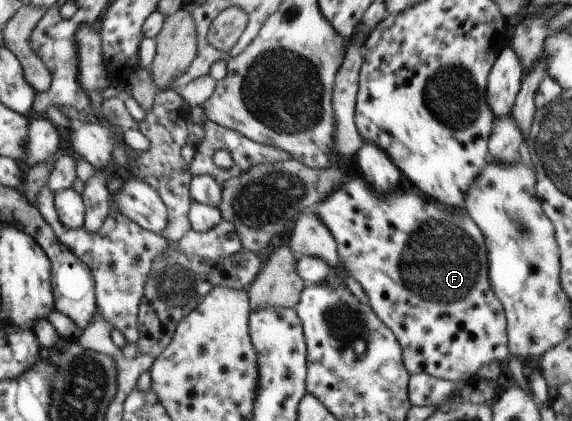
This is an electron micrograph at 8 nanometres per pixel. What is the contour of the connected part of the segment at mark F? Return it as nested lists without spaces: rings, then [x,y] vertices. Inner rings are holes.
[[[354,172],[354,178],[342,183],[324,202],[316,206],[316,214],[322,220],[322,224],[328,226],[332,232],[336,244],[338,244],[338,256],[340,264],[344,264],[348,275],[352,276],[364,289],[368,302],[376,316],[394,333],[400,346],[402,347],[402,360],[410,375],[426,373],[436,378],[459,382],[460,380],[474,379],[476,372],[482,366],[488,366],[492,362],[499,362],[507,365],[512,355],[508,348],[507,320],[502,302],[490,288],[490,278],[488,270],[488,253],[483,232],[476,226],[464,210],[451,210],[441,205],[438,201],[426,198],[422,192],[420,196],[416,192],[410,192],[410,188],[400,189],[388,195],[378,195],[371,189],[362,176]]]

